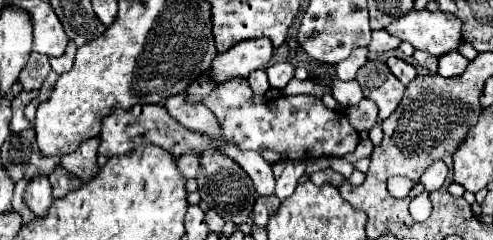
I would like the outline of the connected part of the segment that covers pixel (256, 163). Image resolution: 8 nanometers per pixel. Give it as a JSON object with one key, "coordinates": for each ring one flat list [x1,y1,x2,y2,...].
{"coordinates":[[220,142,220,146,222,146,222,152,226,156,236,160,246,170,258,196,272,196,274,194,274,182,276,180,272,176,272,168,268,162,264,162,264,158,258,152,250,152,250,150,244,152,232,142]]}

